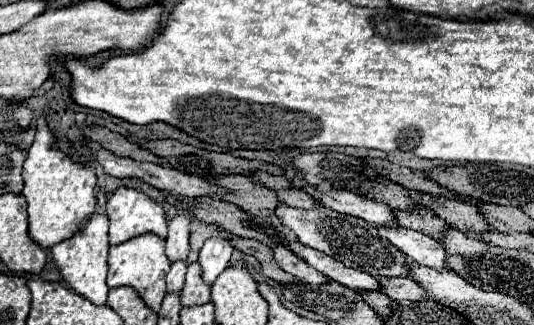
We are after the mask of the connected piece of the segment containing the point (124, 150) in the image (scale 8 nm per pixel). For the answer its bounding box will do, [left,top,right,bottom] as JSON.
[83,127,163,165]

